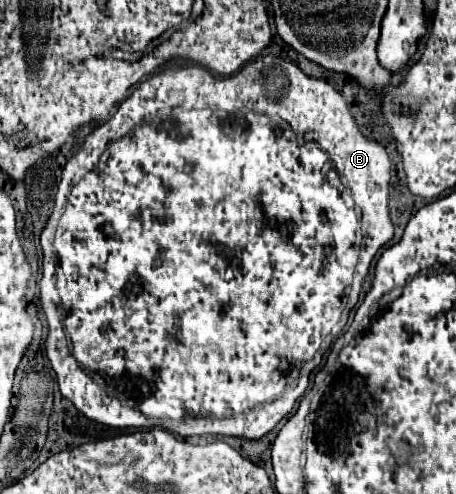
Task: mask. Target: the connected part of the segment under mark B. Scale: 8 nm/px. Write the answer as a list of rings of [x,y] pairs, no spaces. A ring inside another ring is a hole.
[[[259,55],[229,77],[209,75],[209,71],[195,61],[189,61],[189,65],[169,61],[163,71],[137,85],[109,121],[97,125],[85,137],[63,169],[53,213],[41,231],[43,277],[39,281],[39,301],[49,325],[45,353],[57,373],[61,395],[91,421],[119,429],[161,427],[181,437],[223,435],[245,439],[261,439],[273,431],[293,409],[295,401],[305,395],[310,374],[321,364],[337,330],[342,332],[350,311],[358,302],[373,257],[393,239],[393,223],[387,207],[389,169],[391,163],[385,147],[361,133],[345,97],[325,79],[305,75],[289,59]],[[213,93],[233,93],[233,109],[225,109],[221,101],[213,101]]]

